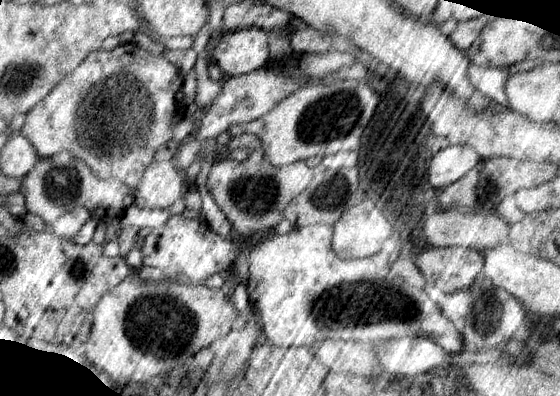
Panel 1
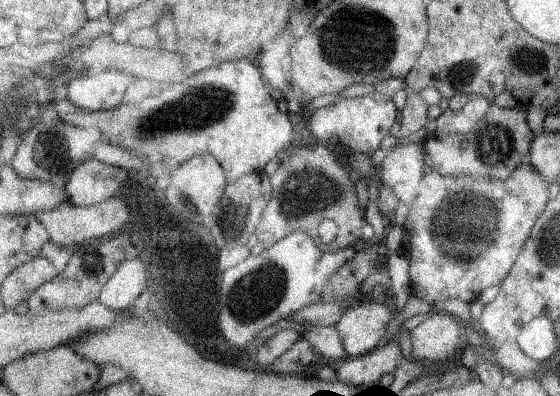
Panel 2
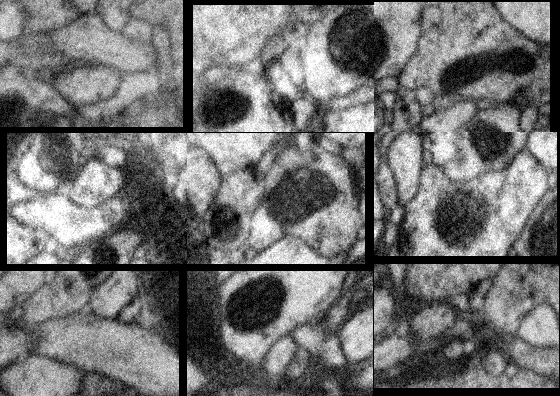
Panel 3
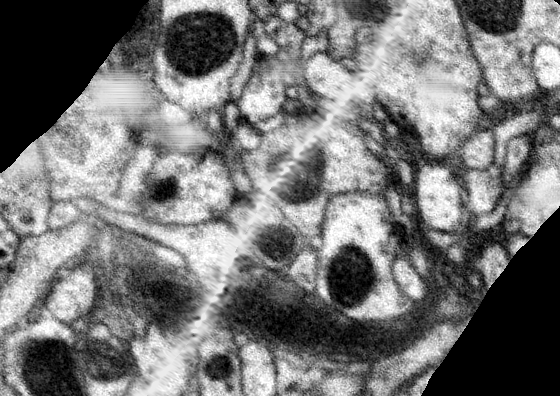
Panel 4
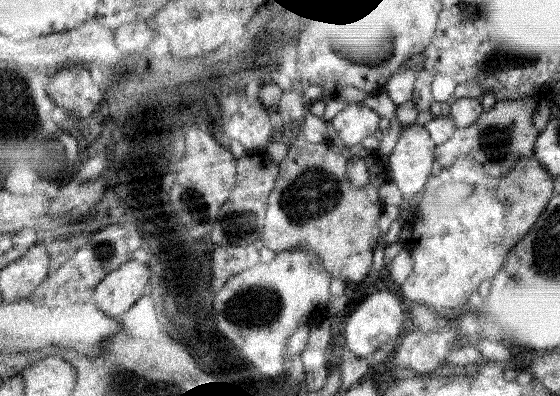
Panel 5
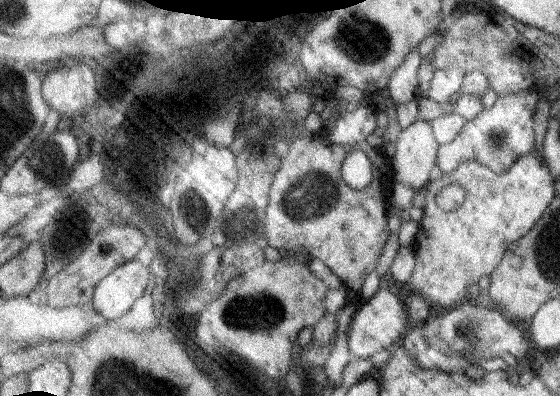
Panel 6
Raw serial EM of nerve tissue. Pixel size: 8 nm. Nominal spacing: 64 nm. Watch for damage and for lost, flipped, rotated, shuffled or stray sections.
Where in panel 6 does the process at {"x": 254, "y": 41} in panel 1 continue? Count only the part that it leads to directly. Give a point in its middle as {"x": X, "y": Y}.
{"x": 379, "y": 323}

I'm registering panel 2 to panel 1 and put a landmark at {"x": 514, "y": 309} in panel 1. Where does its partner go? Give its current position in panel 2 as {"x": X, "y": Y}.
{"x": 24, "y": 162}

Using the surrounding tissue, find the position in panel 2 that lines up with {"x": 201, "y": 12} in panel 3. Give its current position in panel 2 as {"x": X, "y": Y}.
{"x": 195, "y": 8}

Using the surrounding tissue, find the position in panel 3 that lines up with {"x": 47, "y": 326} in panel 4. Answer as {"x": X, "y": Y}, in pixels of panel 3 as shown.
{"x": 39, "y": 85}

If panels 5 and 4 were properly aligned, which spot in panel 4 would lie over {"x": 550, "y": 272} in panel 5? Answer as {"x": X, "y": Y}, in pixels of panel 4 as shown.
{"x": 507, "y": 24}

